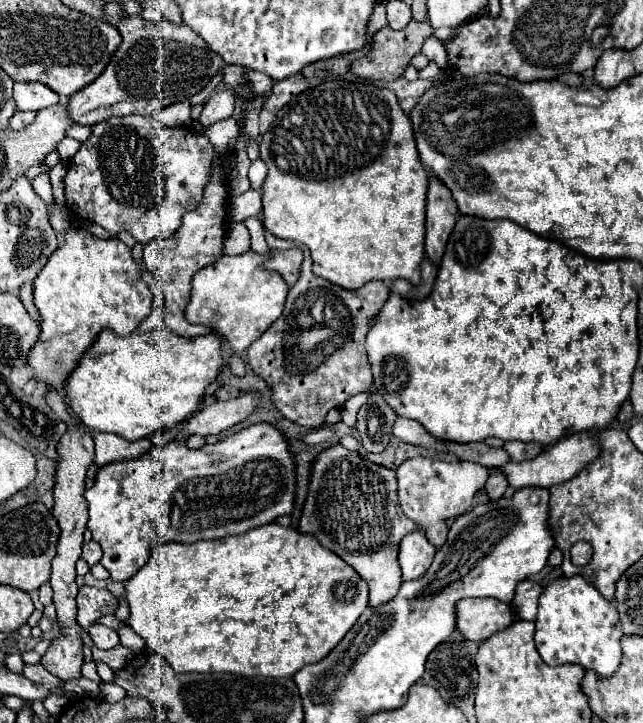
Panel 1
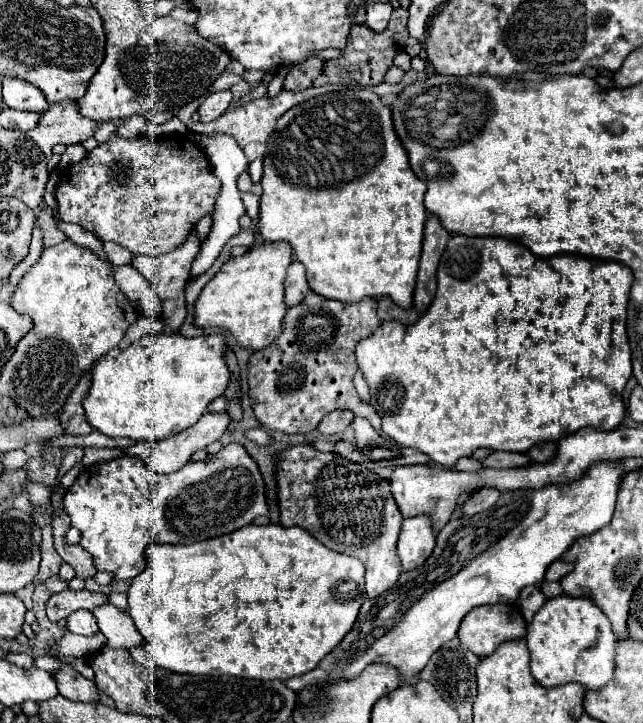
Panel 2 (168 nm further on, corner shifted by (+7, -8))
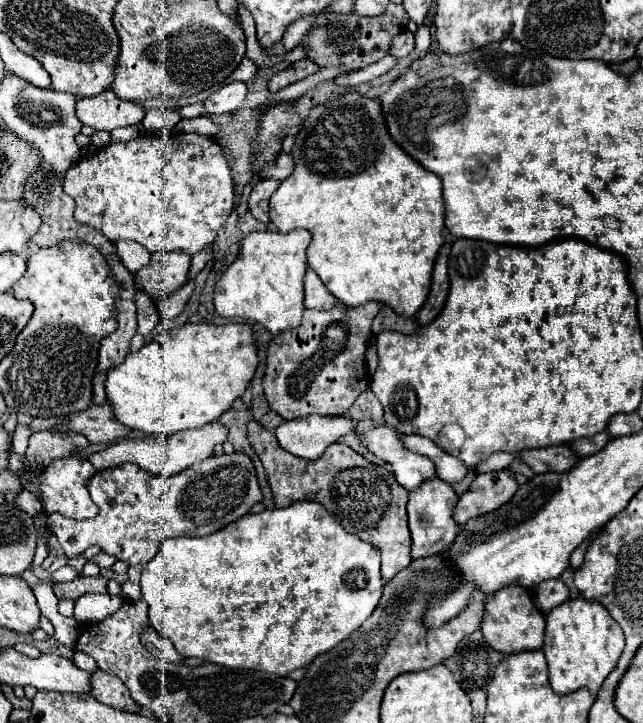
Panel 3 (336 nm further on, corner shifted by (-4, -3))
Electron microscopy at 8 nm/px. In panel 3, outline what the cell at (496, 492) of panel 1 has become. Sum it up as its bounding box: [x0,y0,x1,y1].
[453,471,519,525]

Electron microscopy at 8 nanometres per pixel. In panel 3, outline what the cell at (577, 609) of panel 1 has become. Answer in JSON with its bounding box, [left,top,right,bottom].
[543,597,625,695]

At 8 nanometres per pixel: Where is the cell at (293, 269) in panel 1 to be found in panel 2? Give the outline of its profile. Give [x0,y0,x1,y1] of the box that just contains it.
[284,260,310,304]

